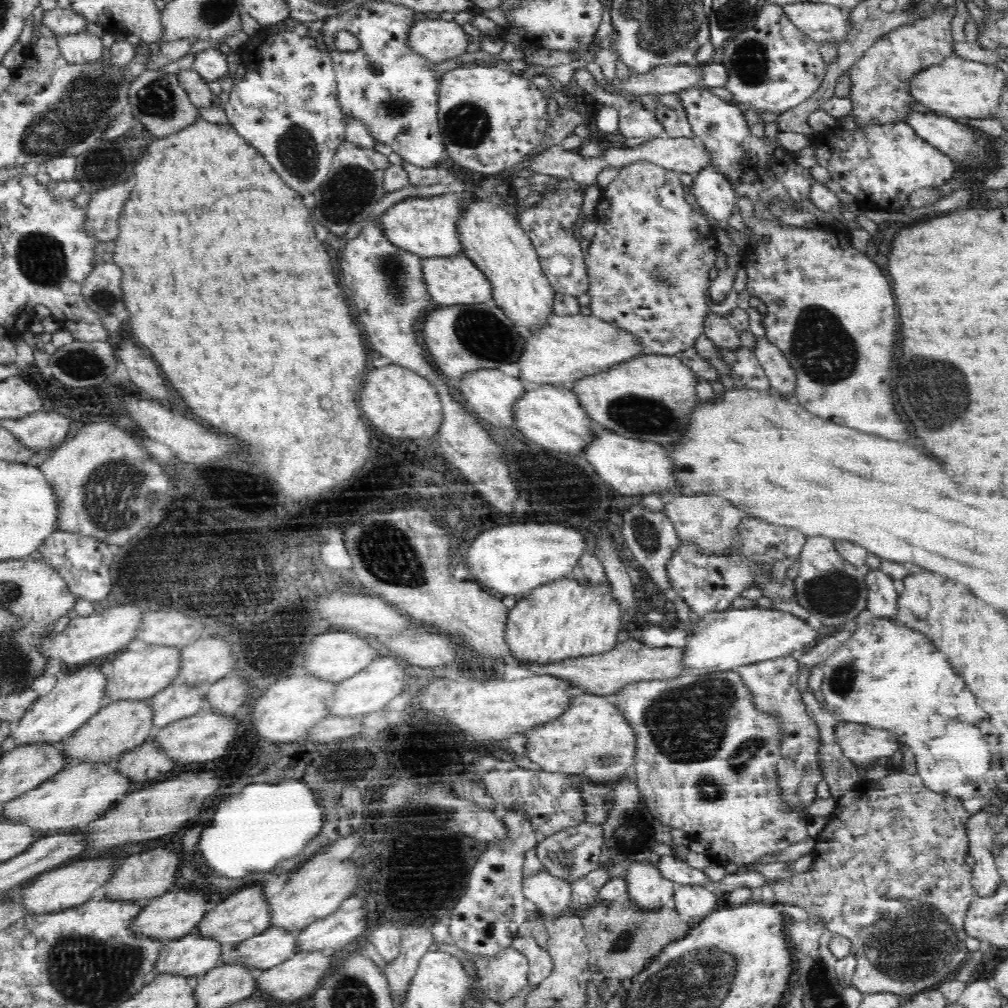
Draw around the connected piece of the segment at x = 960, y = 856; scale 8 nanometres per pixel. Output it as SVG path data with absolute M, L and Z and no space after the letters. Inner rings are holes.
M893 773L876 781L864 780L862 786L858 784L858 790L848 791L844 796L838 797L836 802L836 809L831 814L826 827L814 838L815 849L812 851L815 857L814 868L811 871L796 874L791 880L773 886L775 892L773 900L797 904L797 906L807 906L808 910L814 910L816 906L823 908L823 914L826 914L829 920L828 928L834 934L845 936L852 941L852 953L858 958L858 965L851 984L858 990L868 994L892 992L904 998L927 990L933 984L938 984L944 980L950 972L962 967L969 957L969 953L966 952L966 941L964 942L967 937L964 930L964 916L966 916L971 902L977 898L976 889L972 887L971 883L972 868L964 862L966 854L969 854L967 823L971 815L964 809L960 798L928 790L918 773ZM953 955L954 968L945 968L944 962L948 962Z

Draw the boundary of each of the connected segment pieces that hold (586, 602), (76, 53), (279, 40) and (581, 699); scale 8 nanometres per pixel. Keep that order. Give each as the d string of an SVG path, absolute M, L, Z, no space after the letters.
M567 576L544 583L532 589L524 600L518 600L510 609L505 637L518 658L529 658L532 662L558 662L570 656L600 654L616 644L616 634L622 624L622 611L623 606L615 597L613 586L607 578L602 582L591 584Z
M84 29L57 37L62 56L68 62L90 62L102 56L102 37Z
M290 18L278 24L267 26L260 32L249 37L248 42L242 45L238 51L240 53L240 62L246 68L247 73L242 80L238 80L237 84L233 86L233 89L229 92L229 101L224 104L227 118L237 133L242 138L245 138L248 145L258 149L260 154L272 165L272 168L283 178L283 181L292 190L300 192L302 197L314 194L326 180L339 146L345 141L345 126L347 123L346 119L344 119L344 113L340 109L340 105L336 102L336 81L334 81L334 65L332 59L327 54L327 51L318 49L318 46L315 45L314 36L311 38L309 34L308 23L299 23Z
M583 693L569 699L568 707L556 718L523 732L526 738L526 758L538 764L542 771L580 774L599 781L617 782L626 776L626 769L634 764L636 740L628 721L621 717L607 696Z

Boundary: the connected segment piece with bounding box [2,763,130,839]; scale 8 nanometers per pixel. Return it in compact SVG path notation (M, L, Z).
M80 763L66 766L50 780L34 790L7 802L2 818L8 825L20 825L32 829L35 838L46 838L58 833L73 832L80 825L86 826L111 809L126 794L130 782L116 773L114 764L89 765Z

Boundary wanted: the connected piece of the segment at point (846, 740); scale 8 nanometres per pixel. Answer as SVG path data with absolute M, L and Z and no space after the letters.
M839 720L835 734L844 756L863 769L886 760L898 750L898 738L893 732L875 729L870 725Z

